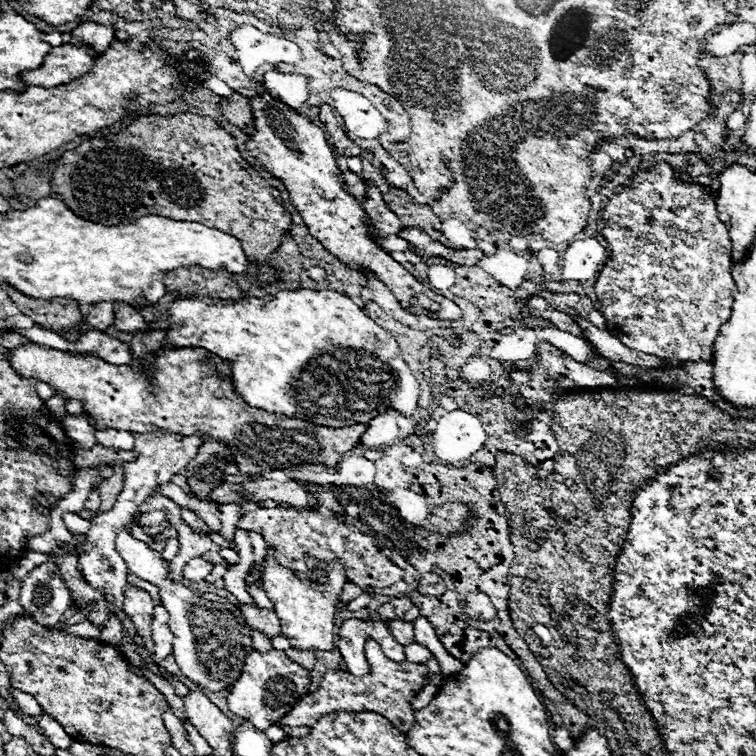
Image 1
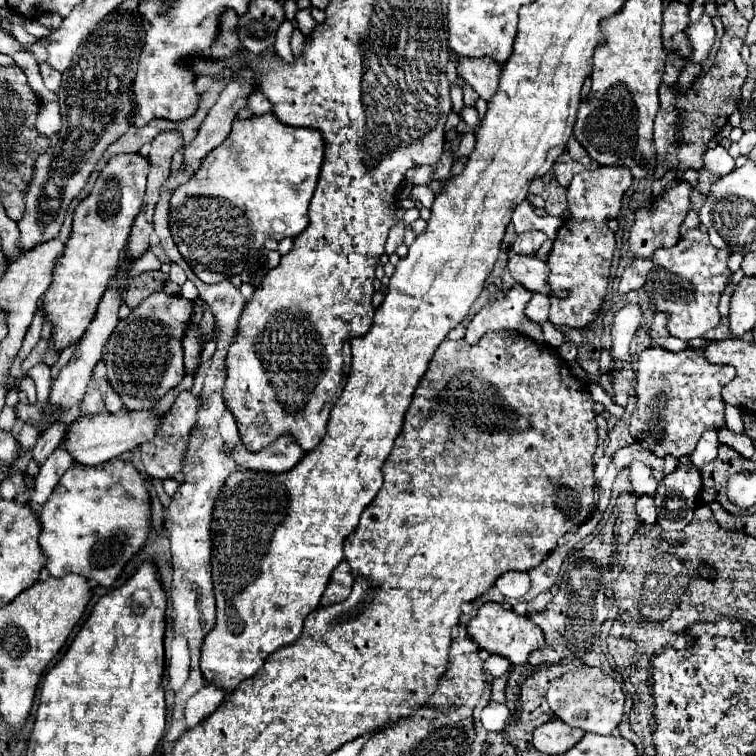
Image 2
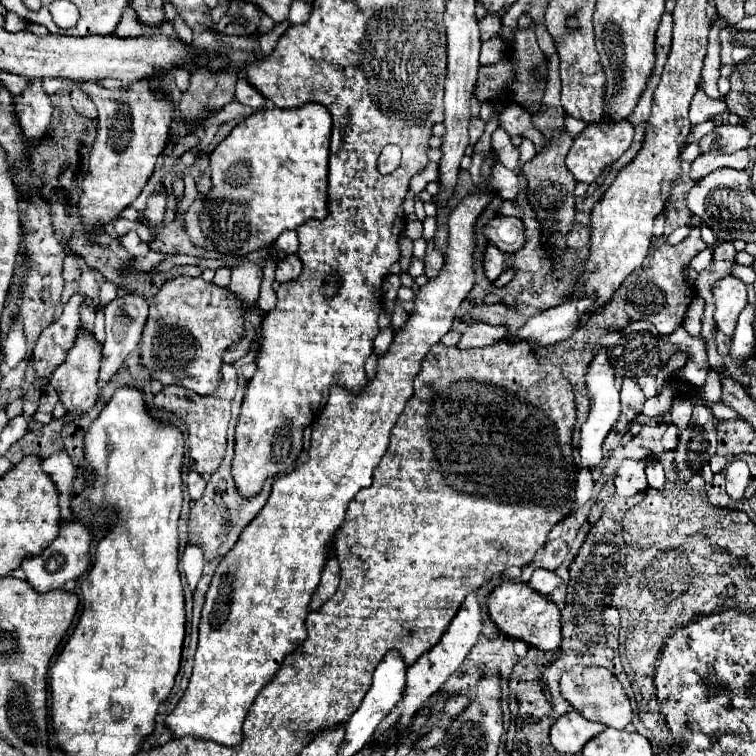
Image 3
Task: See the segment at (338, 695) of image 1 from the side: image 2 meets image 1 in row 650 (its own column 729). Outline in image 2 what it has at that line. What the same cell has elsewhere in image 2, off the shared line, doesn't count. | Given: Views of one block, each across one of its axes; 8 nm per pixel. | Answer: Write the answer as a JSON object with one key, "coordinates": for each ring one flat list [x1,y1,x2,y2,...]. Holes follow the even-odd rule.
{"coordinates":[[664,348,644,350,636,374,636,410,630,418,632,438,646,442,648,450,658,458,690,456,704,430,720,430,726,426,726,404,720,390,734,376,736,370,732,366,710,364,702,348,686,348,682,352,668,352]]}

